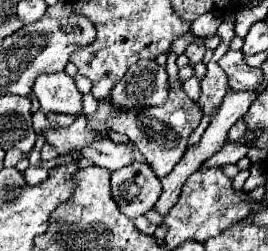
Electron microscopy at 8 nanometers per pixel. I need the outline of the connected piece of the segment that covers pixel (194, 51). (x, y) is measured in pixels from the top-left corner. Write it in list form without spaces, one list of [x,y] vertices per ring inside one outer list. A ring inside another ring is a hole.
[[[191,43],[185,51],[185,55],[189,57],[189,63],[195,65],[195,63],[201,63],[203,61],[203,55],[205,55],[205,45],[195,45]]]

